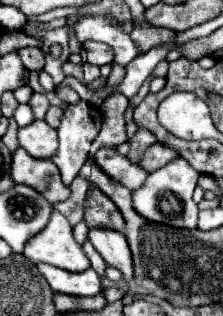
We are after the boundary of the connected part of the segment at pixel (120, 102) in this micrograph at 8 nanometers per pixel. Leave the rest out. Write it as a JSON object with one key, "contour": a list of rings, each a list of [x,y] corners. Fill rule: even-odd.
{"contour":[[[110,92],[102,104],[101,131],[90,146],[90,156],[102,147],[116,147],[128,141],[124,112],[128,108],[129,99],[120,92]]]}

